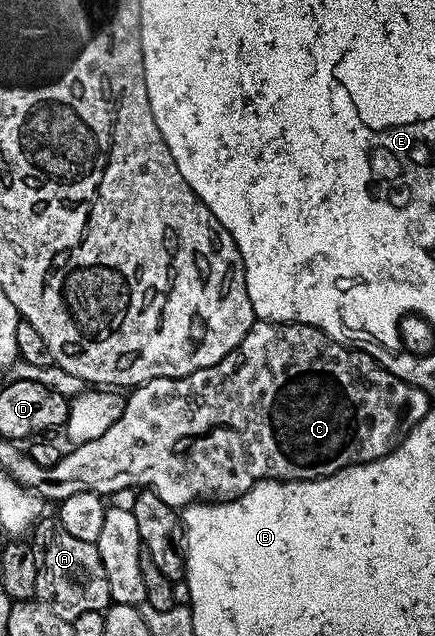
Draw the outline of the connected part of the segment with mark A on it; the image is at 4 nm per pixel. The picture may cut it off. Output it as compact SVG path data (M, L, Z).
M42 517L31 531L31 545L35 556L35 566L38 568L38 576L35 579L36 597L45 605L50 606L58 616L70 620L79 616L79 612L104 611L110 605L111 599L107 572L103 572L103 560L97 551L97 543L88 543L85 540L79 540L76 536L71 536L56 517L49 517Z

